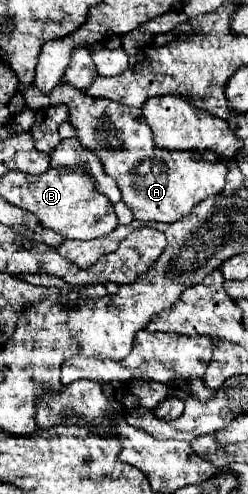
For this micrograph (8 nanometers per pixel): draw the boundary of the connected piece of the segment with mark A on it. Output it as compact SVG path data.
M58 84L48 94L48 102L66 102L68 122L76 128L76 136L88 150L94 150L94 154L100 156L106 174L116 180L124 202L132 208L136 220L182 220L204 198L216 196L224 190L224 178L228 174L224 160L204 162L198 160L196 152L158 148L140 108L124 106L106 98L90 98L84 90L70 84Z

